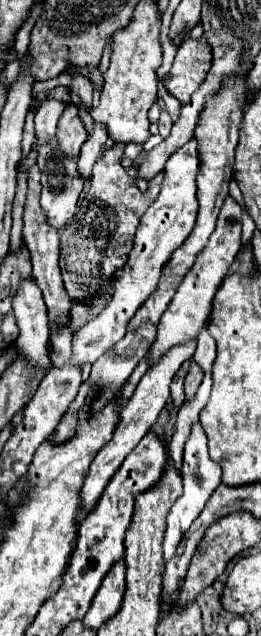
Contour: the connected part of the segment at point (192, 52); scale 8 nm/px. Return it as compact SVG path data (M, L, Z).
M183 39L183 43L177 47L177 55L173 61L173 67L167 77L163 77L163 83L167 91L181 101L181 105L189 103L191 95L199 85L203 83L207 71L211 67L211 49L207 41L201 39Z

